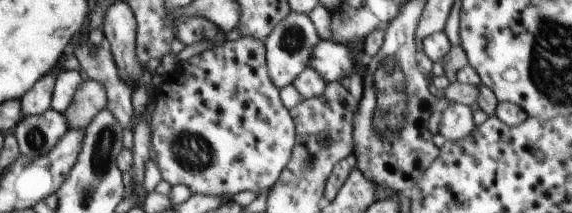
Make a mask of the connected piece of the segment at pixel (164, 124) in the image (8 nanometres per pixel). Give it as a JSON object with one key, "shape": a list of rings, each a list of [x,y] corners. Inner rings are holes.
{"shape":[[[241,37],[236,41],[228,41],[221,47],[207,49],[200,54],[194,55],[188,60],[180,61],[176,64],[174,70],[162,76],[162,83],[158,87],[153,87],[153,94],[157,106],[150,120],[151,143],[156,150],[156,164],[160,170],[163,180],[171,185],[185,184],[191,189],[193,194],[233,196],[244,190],[267,191],[280,180],[279,174],[284,172],[287,162],[290,162],[291,150],[295,144],[295,126],[293,126],[292,113],[279,100],[279,90],[277,85],[273,84],[267,66],[267,48],[262,40],[255,37]]]}

